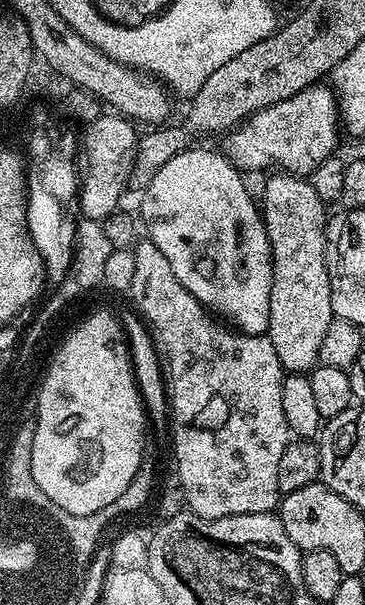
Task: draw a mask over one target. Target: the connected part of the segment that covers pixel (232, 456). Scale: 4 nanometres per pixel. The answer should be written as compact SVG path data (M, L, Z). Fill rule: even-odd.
M141 239L135 245L135 275L131 279L131 287L127 290L128 296L133 296L133 301L136 312L143 318L146 326L151 330L153 343L157 347L157 360L161 363L161 376L165 378L165 395L169 399L169 412L171 414L171 434L173 433L173 443L171 442L171 450L174 459L177 461L178 477L182 483L182 490L185 492L185 502L188 512L199 515L203 519L210 521L211 519L223 519L231 515L247 515L248 513L272 513L278 508L279 498L282 496L279 491L279 483L277 476L279 475L279 459L283 459L283 451L288 447L291 434L289 431L289 424L287 423L287 415L283 415L283 383L287 376L286 370L282 369L279 363L279 355L275 355L275 347L270 343L268 336L254 335L252 333L243 333L234 331L232 328L226 327L220 320L214 319L207 312L205 306L201 305L196 299L195 295L191 295L187 291L187 287L183 287L183 283L179 283L179 279L175 279L175 271L171 271L171 263L167 263L167 255L163 255L163 251L159 251L159 247L155 247L155 243L148 239Z

